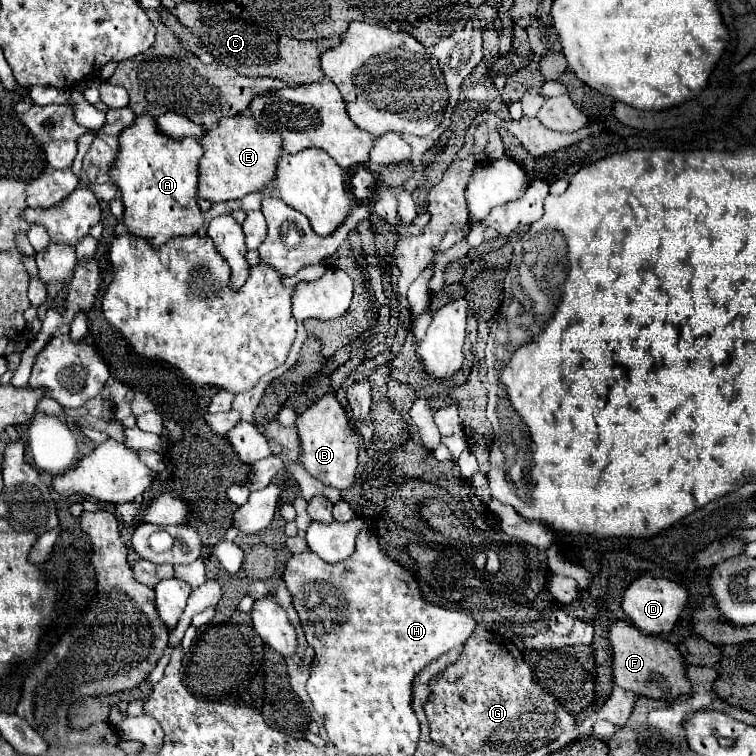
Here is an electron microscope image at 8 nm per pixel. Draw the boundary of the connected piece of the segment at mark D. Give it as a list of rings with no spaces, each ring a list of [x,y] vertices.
[[[641,576],[627,584],[621,600],[623,612],[631,618],[633,626],[637,626],[645,634],[667,634],[675,622],[681,616],[681,610],[687,604],[687,590],[667,578],[653,578],[653,576]]]

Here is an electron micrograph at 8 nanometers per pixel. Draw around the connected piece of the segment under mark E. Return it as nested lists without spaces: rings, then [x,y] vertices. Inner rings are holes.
[[[249,116],[221,118],[217,128],[203,132],[199,138],[203,156],[199,160],[199,198],[209,202],[227,202],[245,198],[261,190],[275,176],[275,166],[281,156],[281,138],[261,128]]]

